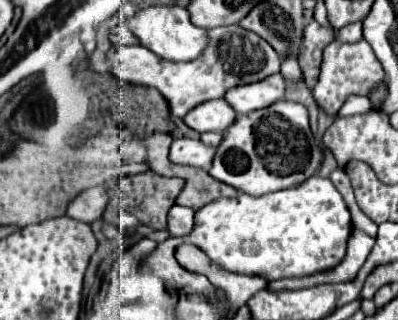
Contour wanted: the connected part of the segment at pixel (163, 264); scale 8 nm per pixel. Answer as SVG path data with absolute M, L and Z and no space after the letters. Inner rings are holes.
M310 177L306 183L300 183L298 187L282 189L278 193L268 193L262 197L250 197L246 193L238 193L230 199L216 199L208 203L206 207L196 211L196 227L190 235L184 237L170 237L164 243L156 247L152 255L148 255L142 263L144 269L150 269L158 277L162 277L168 283L168 291L172 295L180 293L204 293L208 295L208 279L206 275L198 275L192 271L186 271L174 257L174 251L182 243L192 243L198 249L202 249L214 263L220 267L226 267L230 273L242 273L242 275L260 275L268 283L282 277L302 277L302 275L314 275L322 271L330 271L336 265L340 265L346 257L346 245L352 235L352 219L348 205L344 203L338 189L332 185L330 179L324 177Z

